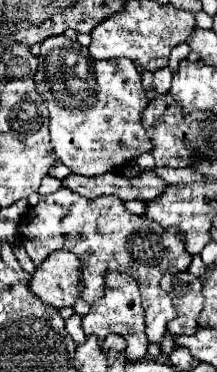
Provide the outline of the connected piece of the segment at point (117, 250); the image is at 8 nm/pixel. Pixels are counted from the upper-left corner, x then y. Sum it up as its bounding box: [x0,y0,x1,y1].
[19,188,191,343]

